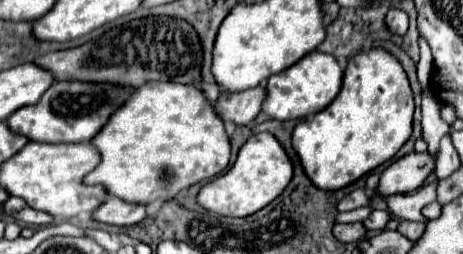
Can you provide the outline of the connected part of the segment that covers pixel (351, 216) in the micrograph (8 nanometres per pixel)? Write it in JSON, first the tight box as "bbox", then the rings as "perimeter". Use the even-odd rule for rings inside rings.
{"bbox":[336,208,372,222],"perimeter":[[[356,208],[350,212],[340,212],[336,214],[336,222],[362,222],[366,216],[370,216],[372,208]]]}

